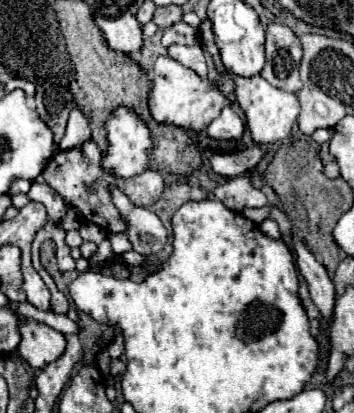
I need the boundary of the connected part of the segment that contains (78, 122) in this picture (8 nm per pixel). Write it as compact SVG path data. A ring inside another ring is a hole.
M74 108L70 112L70 120L68 120L68 128L66 128L66 134L60 142L60 148L62 150L70 150L70 148L76 148L80 144L84 144L86 140L90 140L90 124L86 120L86 116Z

